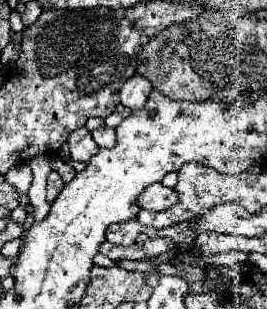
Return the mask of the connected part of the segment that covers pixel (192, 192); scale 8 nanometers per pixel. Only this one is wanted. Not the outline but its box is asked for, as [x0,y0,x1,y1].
[138,162,238,228]

